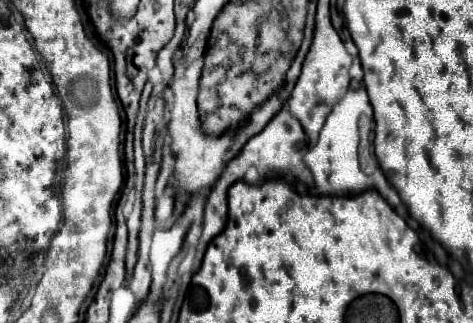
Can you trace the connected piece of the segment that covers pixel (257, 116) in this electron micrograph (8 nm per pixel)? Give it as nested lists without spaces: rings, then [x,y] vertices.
[[[309,16],[309,24],[305,28],[305,38],[303,38],[303,44],[285,76],[285,84],[281,88],[281,92],[273,94],[265,104],[261,104],[261,108],[257,108],[251,116],[249,116],[249,122],[247,124],[241,124],[237,128],[231,128],[227,132],[223,132],[221,136],[207,136],[203,130],[201,130],[201,124],[199,124],[199,110],[197,110],[197,92],[199,92],[199,78],[201,78],[201,70],[203,70],[203,60],[193,60],[191,64],[185,64],[185,66],[177,66],[177,72],[175,72],[175,82],[171,84],[173,92],[175,92],[175,102],[173,102],[173,108],[171,108],[171,120],[169,120],[169,132],[173,136],[173,142],[171,142],[171,150],[177,158],[175,162],[175,180],[177,180],[177,196],[181,192],[187,192],[187,194],[197,194],[201,188],[207,188],[207,186],[213,186],[215,180],[219,178],[219,174],[223,172],[223,168],[227,166],[227,162],[231,158],[235,158],[239,154],[239,150],[243,148],[243,144],[255,136],[271,118],[273,114],[277,114],[281,108],[283,108],[283,102],[287,98],[287,92],[293,90],[297,78],[299,78],[299,72],[301,72],[301,64],[303,64],[303,58],[309,50],[309,44],[311,44],[311,16]]]

